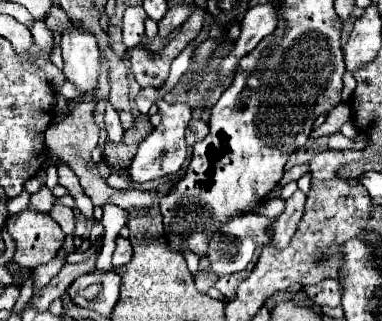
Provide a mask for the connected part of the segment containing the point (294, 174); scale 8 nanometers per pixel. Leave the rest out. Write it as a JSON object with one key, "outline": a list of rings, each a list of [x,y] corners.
{"outline":[[[304,163],[304,165],[296,165],[296,167],[292,167],[290,171],[286,171],[278,185],[280,185],[280,187],[284,187],[284,185],[286,185],[286,183],[290,183],[290,181],[298,181],[304,173],[308,173],[308,163]]]}

